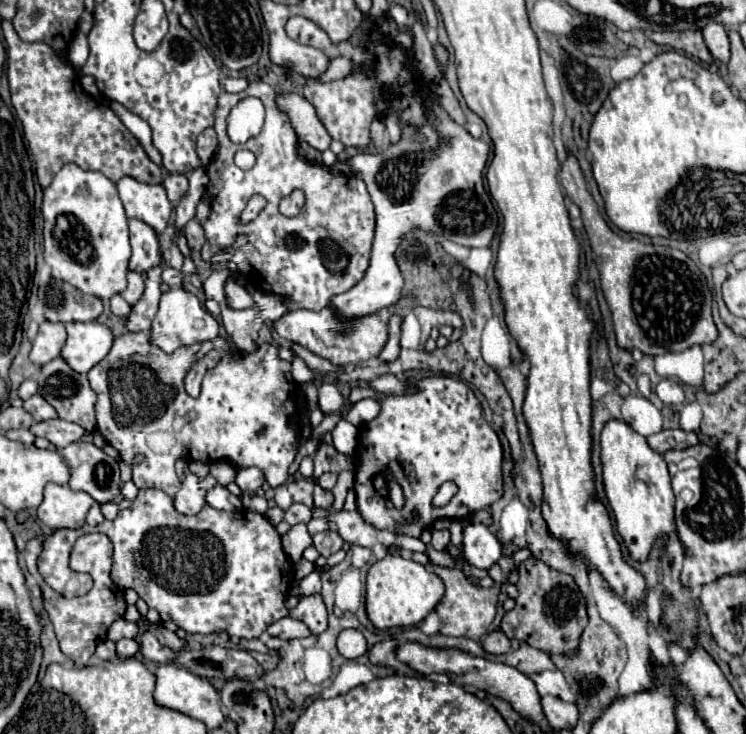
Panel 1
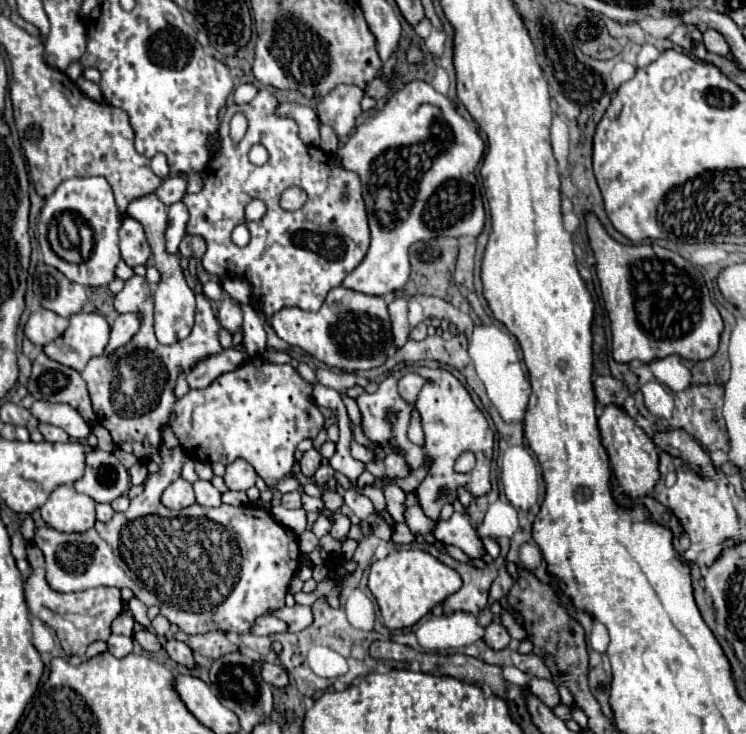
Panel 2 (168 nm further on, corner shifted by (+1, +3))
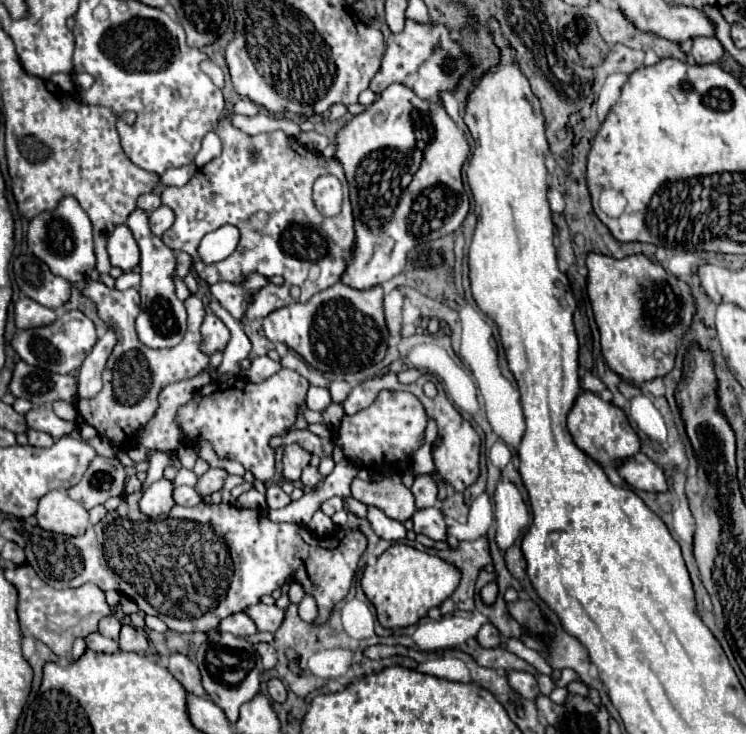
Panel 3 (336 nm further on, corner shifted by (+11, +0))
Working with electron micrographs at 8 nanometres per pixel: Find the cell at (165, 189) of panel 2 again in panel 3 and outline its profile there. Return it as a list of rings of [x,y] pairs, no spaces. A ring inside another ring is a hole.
[[[149,192],[149,194],[143,194],[141,198],[137,198],[137,208],[145,210],[147,214],[151,214],[159,206],[161,206],[161,198],[155,192]]]

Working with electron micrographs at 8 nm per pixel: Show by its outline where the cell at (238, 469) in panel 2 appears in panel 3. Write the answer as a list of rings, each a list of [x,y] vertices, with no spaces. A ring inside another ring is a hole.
[[[219,468],[207,470],[203,476],[199,476],[199,480],[197,480],[197,484],[195,484],[197,494],[201,494],[201,498],[207,498],[209,494],[221,490],[227,476],[229,476],[229,474],[227,474],[225,470],[219,470]]]

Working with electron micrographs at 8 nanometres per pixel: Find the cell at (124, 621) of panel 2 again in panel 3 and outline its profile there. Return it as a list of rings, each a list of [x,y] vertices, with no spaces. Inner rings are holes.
[[[113,614],[101,618],[101,622],[99,622],[99,632],[105,634],[107,638],[117,640],[117,638],[119,638],[119,630],[121,630],[121,622],[119,622]]]

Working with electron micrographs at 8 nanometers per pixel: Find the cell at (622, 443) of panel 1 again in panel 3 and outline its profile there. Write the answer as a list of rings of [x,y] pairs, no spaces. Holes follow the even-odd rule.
[[[583,390],[567,416],[567,428],[571,432],[573,442],[589,454],[593,460],[597,460],[603,468],[615,468],[619,462],[623,462],[627,456],[633,456],[639,452],[639,438],[635,430],[631,428],[625,412],[617,408],[611,402],[605,402],[595,392]]]

